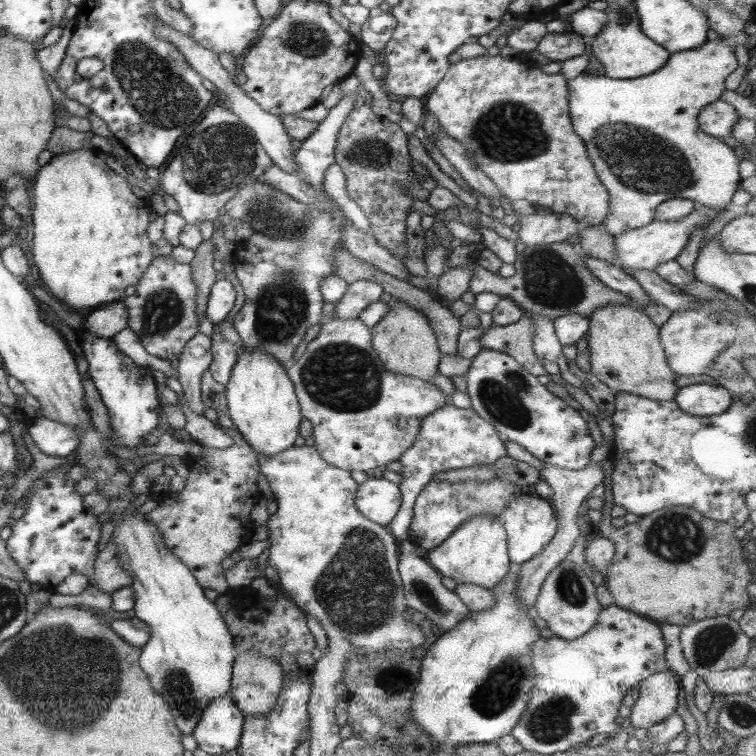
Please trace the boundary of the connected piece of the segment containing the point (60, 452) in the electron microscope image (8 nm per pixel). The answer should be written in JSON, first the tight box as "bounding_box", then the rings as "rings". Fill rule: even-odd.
{"bounding_box":[27,416,79,458],"rings":[[[41,416],[30,420],[27,433],[43,454],[53,458],[66,457],[74,452],[79,443],[79,434],[73,430],[73,426],[59,424]]]}

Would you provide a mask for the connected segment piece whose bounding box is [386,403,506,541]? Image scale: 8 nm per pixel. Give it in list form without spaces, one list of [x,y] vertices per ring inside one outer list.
[[[448,403],[433,410],[433,414],[427,414],[419,424],[413,444],[397,458],[401,464],[400,472],[397,472],[401,475],[401,480],[397,483],[400,491],[400,505],[391,522],[386,525],[391,536],[394,536],[397,541],[408,539],[413,503],[423,485],[431,480],[433,474],[453,470],[453,468],[467,468],[467,466],[491,468],[497,459],[505,455],[501,435],[489,422],[479,418],[471,408],[461,409]]]

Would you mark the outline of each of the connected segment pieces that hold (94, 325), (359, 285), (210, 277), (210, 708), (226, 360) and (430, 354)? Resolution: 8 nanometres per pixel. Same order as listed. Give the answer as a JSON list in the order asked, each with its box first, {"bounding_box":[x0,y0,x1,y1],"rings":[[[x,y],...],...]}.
[{"bounding_box":[83,301,127,339],"rings":[[[121,301],[111,302],[84,316],[83,330],[97,338],[112,339],[117,332],[127,328],[127,319],[127,310]]]},{"bounding_box":[333,280,383,319],"rings":[[[359,280],[350,283],[344,296],[334,305],[333,318],[357,319],[358,314],[368,304],[379,301],[381,294],[383,294],[383,290],[377,282]]]},{"bounding_box":[189,240,217,317],"rings":[[[202,240],[202,244],[194,251],[194,258],[189,265],[196,287],[194,300],[197,317],[203,316],[211,286],[216,282],[217,274],[212,267],[214,260],[211,240]]]},{"bounding_box":[191,694,244,755],"rings":[[[230,694],[213,698],[202,711],[191,736],[197,748],[208,755],[221,755],[237,748],[244,716],[235,707]]]},{"bounding_box":[208,322,238,386],"rings":[[[219,322],[213,324],[213,332],[210,336],[210,354],[212,362],[208,367],[211,378],[225,386],[229,382],[229,377],[236,362],[236,349],[238,346],[231,345],[229,341],[221,338],[219,332]]]},{"bounding_box":[370,301,441,381],"rings":[[[392,301],[390,305],[385,316],[370,328],[371,345],[381,365],[393,375],[431,381],[438,374],[437,367],[441,357],[429,321],[403,301]]]}]

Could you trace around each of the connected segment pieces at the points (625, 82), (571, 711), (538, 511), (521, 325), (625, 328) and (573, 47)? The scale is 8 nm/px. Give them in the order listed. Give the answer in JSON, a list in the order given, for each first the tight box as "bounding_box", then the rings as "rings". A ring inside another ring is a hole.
[{"bounding_box":[567,38,742,237],"rings":[[[725,38],[705,40],[693,50],[670,53],[663,67],[639,78],[607,78],[584,71],[567,79],[567,110],[573,132],[585,142],[587,158],[607,189],[608,214],[602,221],[607,233],[616,237],[653,221],[657,206],[669,198],[687,198],[697,205],[721,212],[731,207],[731,196],[740,182],[737,164],[742,156],[722,140],[709,136],[697,127],[697,114],[705,104],[720,98],[723,81],[737,68],[733,48]]]},{"bounding_box":[510,604,668,755],"rings":[[[613,604],[603,607],[595,624],[585,634],[573,640],[563,640],[555,636],[539,637],[531,643],[531,666],[535,672],[532,693],[529,694],[526,708],[511,730],[510,736],[521,744],[523,750],[539,755],[551,755],[555,752],[566,752],[577,744],[585,744],[595,734],[616,731],[619,726],[613,721],[618,716],[623,695],[649,675],[668,670],[662,656],[663,650],[664,644],[658,624]]]},{"bounding_box":[499,492,557,566],"rings":[[[523,492],[522,496],[507,503],[507,508],[501,512],[499,518],[507,536],[507,556],[514,566],[537,556],[551,540],[557,528],[556,516],[549,500],[537,497],[533,492]]]},{"bounding_box":[479,315,547,377],"rings":[[[523,315],[517,322],[484,329],[483,334],[479,336],[479,343],[482,349],[507,354],[518,366],[529,371],[534,377],[545,376],[547,372],[540,360],[534,356],[532,338],[533,323],[527,319],[527,315]]]},{"bounding_box":[587,304,678,400],"rings":[[[603,304],[591,312],[587,328],[587,347],[591,373],[606,387],[649,398],[649,400],[673,400],[678,391],[675,373],[669,369],[658,326],[643,312],[625,304]]]},{"bounding_box":[535,30,586,61],"rings":[[[568,30],[563,33],[549,33],[540,38],[535,50],[551,61],[563,61],[586,53],[586,38]]]}]

